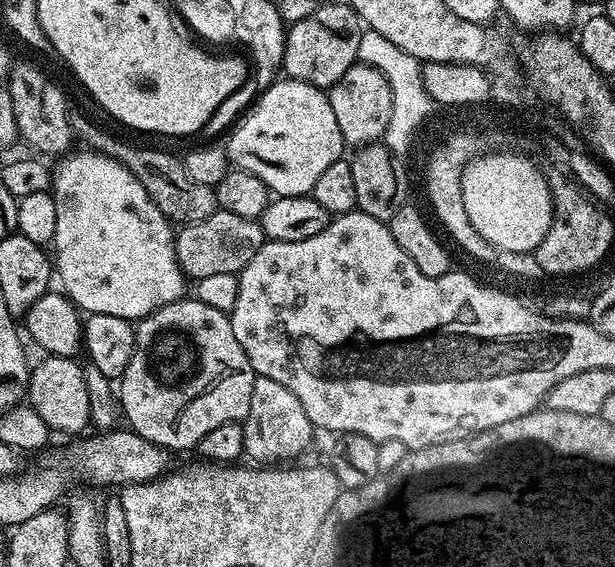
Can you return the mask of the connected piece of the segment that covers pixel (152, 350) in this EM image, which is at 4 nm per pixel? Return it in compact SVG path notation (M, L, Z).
M181 298L175 300L172 304L162 306L156 312L151 312L151 314L135 325L135 330L136 345L134 346L134 354L126 366L124 375L119 377L118 380L119 411L122 413L124 420L125 418L128 419L127 427L131 431L137 432L142 438L146 438L146 442L154 442L158 446L176 453L184 452L187 448L188 451L195 449L196 444L202 442L202 437L208 431L216 429L217 426L222 426L222 422L242 422L248 417L250 390L254 386L257 375L250 366L250 358L246 358L246 350L242 350L242 346L238 346L238 338L234 338L234 330L232 329L229 313L214 310L214 306L206 306L195 298Z

